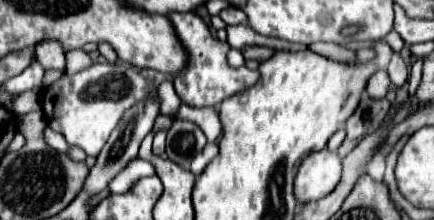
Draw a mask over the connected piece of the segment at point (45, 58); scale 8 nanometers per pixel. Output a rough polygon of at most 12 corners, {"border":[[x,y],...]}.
{"border":[[39,43],[35,59],[45,71],[65,71],[57,43]]}

